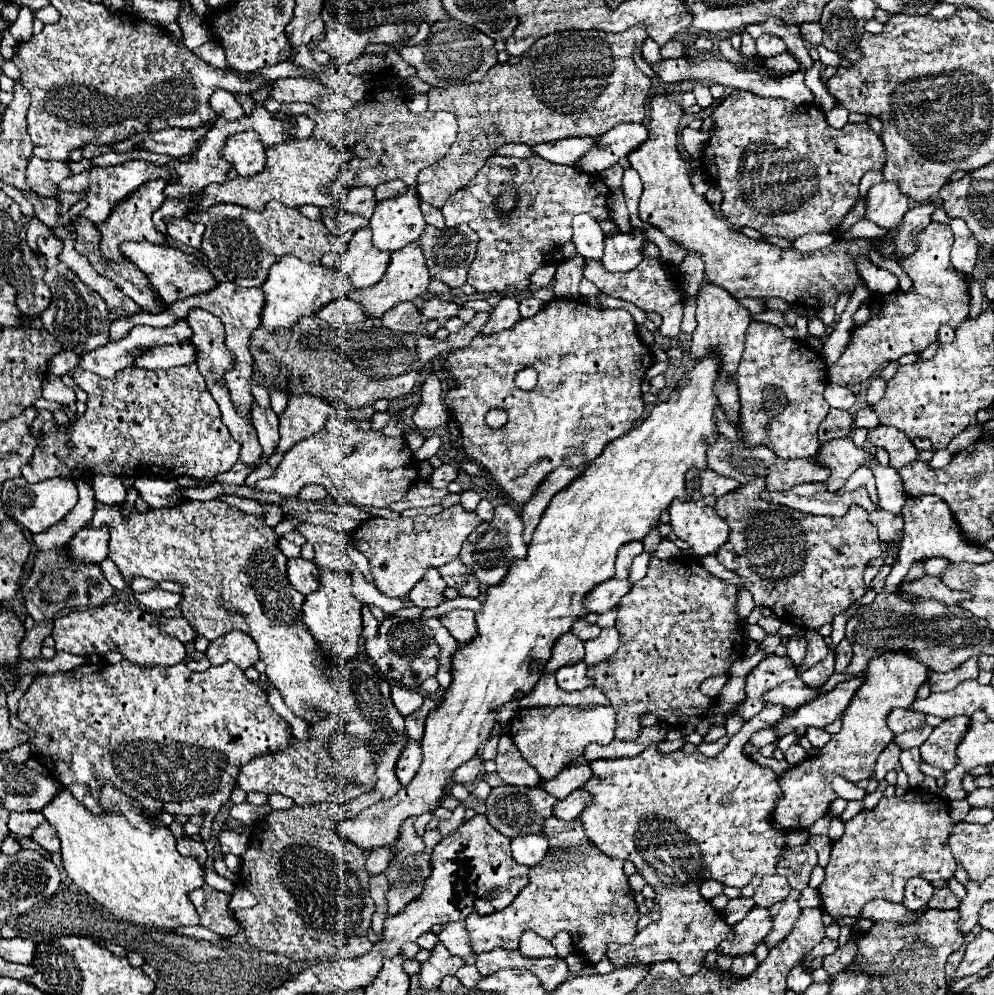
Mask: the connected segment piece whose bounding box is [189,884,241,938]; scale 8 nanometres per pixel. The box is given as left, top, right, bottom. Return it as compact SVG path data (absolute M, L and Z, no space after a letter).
M207 884L189 894L195 910L199 914L199 924L217 932L223 938L231 938L239 932L241 924L235 918L235 912L229 908L231 894L219 892Z

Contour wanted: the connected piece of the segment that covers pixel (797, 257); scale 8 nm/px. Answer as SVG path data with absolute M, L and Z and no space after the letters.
M653 94L651 112L649 112L649 138L635 148L627 160L639 172L643 180L643 194L639 202L639 216L643 222L657 226L665 236L673 238L687 250L703 254L707 280L725 288L733 298L769 298L777 296L795 306L821 308L835 306L841 292L853 292L861 282L861 276L855 268L855 256L869 254L869 250L879 250L883 242L895 238L897 254L901 258L909 256L915 250L913 242L919 230L931 224L931 214L935 212L935 202L917 204L911 208L901 228L895 228L885 238L879 240L835 240L831 246L821 248L811 254L801 254L797 250L783 250L765 240L753 240L745 234L731 228L727 220L715 216L713 206L699 194L695 194L689 178L689 164L679 152L679 122L683 110L677 102L669 100L665 94Z

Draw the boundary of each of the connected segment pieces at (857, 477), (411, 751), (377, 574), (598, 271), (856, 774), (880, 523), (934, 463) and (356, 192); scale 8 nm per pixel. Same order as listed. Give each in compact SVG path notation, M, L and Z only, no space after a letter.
M866 467L858 468L847 480L846 484L839 490L838 494L842 495L845 492L854 491L861 486L866 486L870 499L878 504L878 496L876 490L875 478L871 470Z
M411 740L411 742L407 744L407 748L401 752L401 756L399 756L397 764L395 764L397 780L399 780L403 786L407 786L407 784L413 780L413 776L417 774L419 766L421 766L421 748L419 748L417 742Z
M455 504L437 516L415 516L397 520L365 520L353 534L353 546L369 560L371 574L381 594L403 598L421 580L427 568L439 568L459 556L467 536L481 524L481 518Z
M643 258L641 264L637 264L637 268L629 270L629 272L607 272L599 260L587 260L585 262L585 278L591 280L603 294L633 302L643 312L659 312L663 316L661 334L667 338L679 336L679 326L683 320L683 292L679 288L677 274L667 270L667 264L663 260Z
M891 652L871 660L865 674L865 684L859 688L857 696L841 716L841 730L831 736L829 744L821 748L819 756L809 756L779 776L783 798L781 804L777 802L777 808L773 808L773 826L777 830L809 830L819 818L823 818L829 810L829 804L837 798L831 788L835 776L843 776L849 782L871 778L879 754L895 736L885 724L891 708L909 708L909 704L913 704L917 698L917 688L927 680L929 670L925 670L919 660L913 660L907 654Z
M875 510L869 514L869 522L877 526L879 530L879 540L883 542L899 542L903 536L903 516L901 514L891 514L885 510Z
M937 450L935 456L933 456L933 460L929 462L929 466L931 468L945 468L951 462L951 458L953 458L953 454L949 454L947 450Z
M349 188L345 192L345 200L343 200L341 210L351 212L351 214L359 214L363 218L371 218L375 204L377 202L375 202L371 188Z

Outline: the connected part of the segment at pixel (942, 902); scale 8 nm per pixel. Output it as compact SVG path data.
M945 886L945 888L935 888L933 898L929 900L929 908L953 910L953 908L959 908L959 898L949 890L949 886Z

